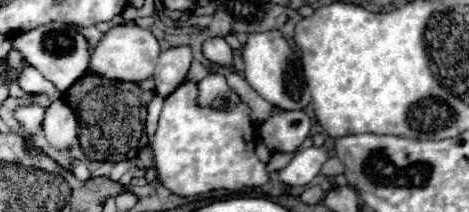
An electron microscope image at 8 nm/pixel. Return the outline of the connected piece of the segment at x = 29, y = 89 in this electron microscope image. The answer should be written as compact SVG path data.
M24 66L20 72L18 72L18 78L16 78L16 84L26 92L26 94L48 94L50 100L54 98L60 98L60 92L56 90L56 86L52 82L46 82L46 78L32 66Z

